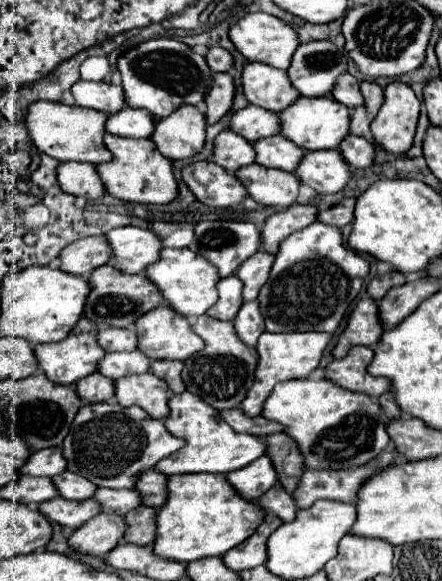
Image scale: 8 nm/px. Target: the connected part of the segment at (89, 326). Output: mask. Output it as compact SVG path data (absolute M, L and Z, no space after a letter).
M82 317L78 321L76 329L72 329L72 333L68 333L68 337L64 341L36 345L34 355L36 355L38 363L40 363L40 369L48 375L48 379L52 379L58 385L74 385L80 379L96 373L98 363L106 355L106 351L98 343L98 331L100 331L100 327L96 325L96 321L88 321L86 317Z

